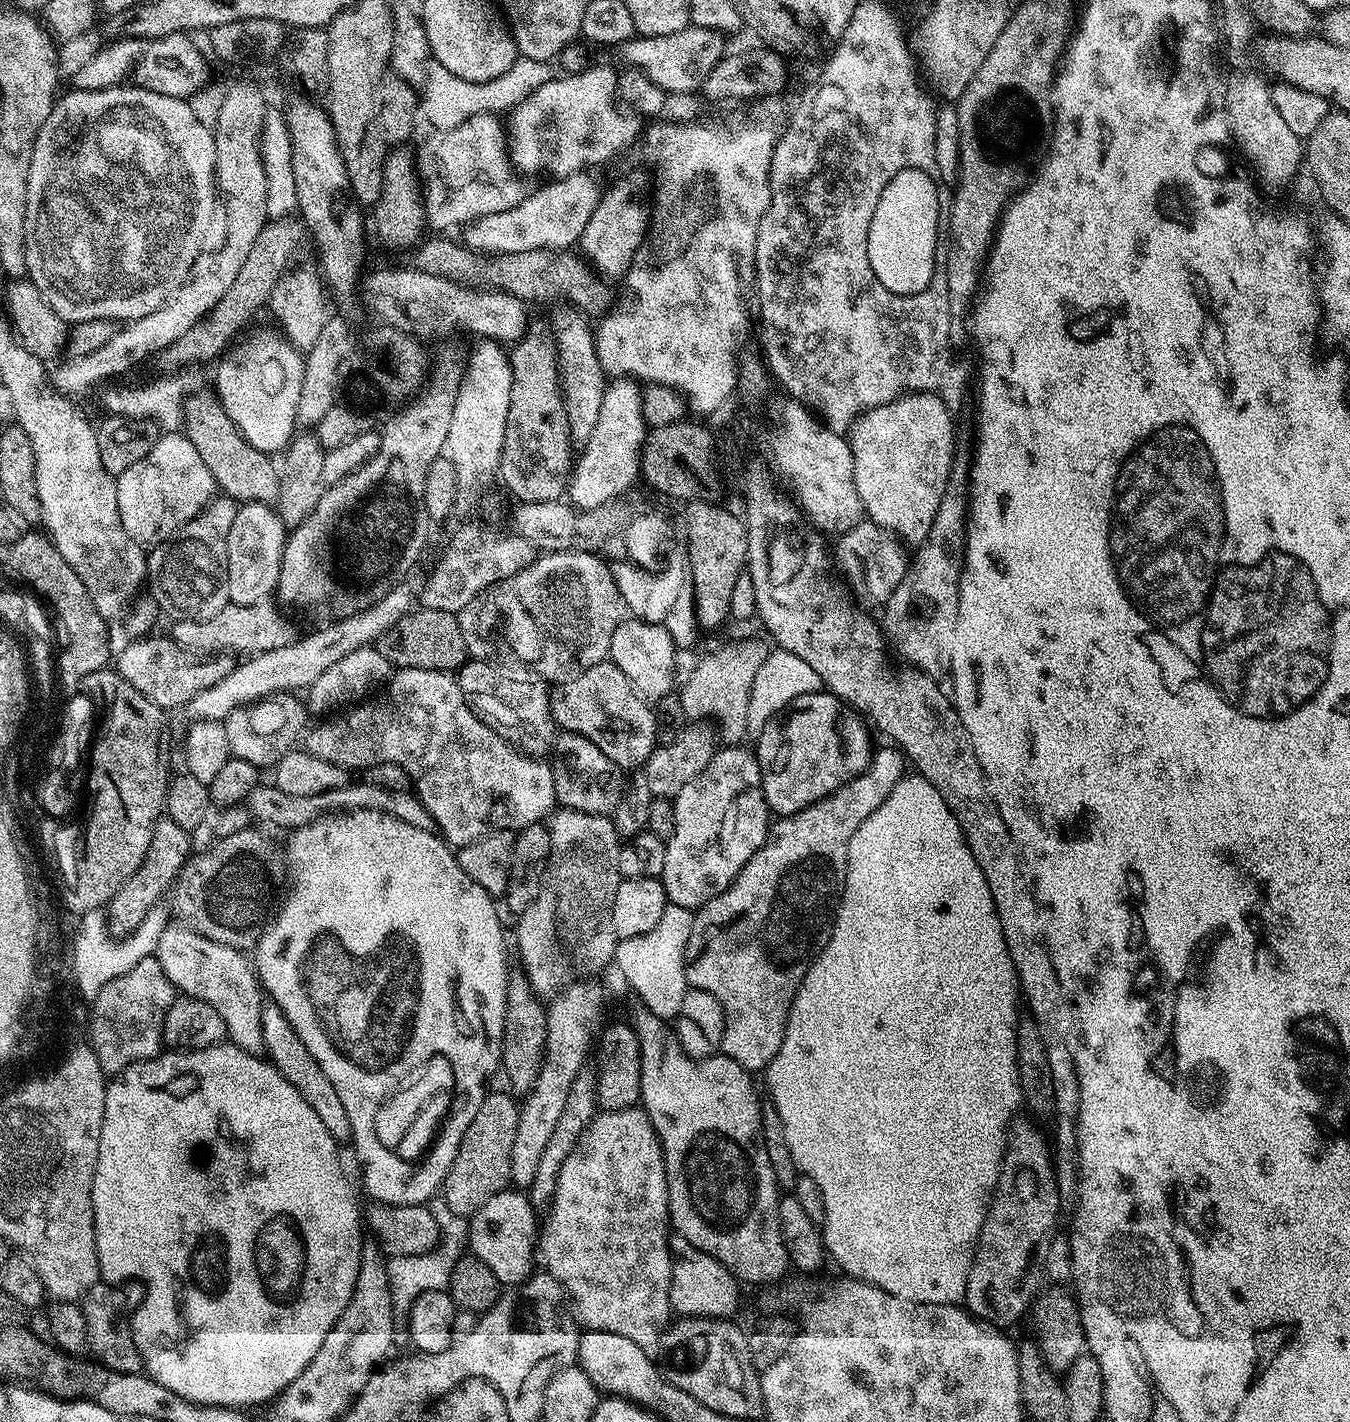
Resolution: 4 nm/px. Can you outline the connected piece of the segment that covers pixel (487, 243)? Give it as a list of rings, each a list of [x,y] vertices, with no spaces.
[[[591,171],[574,172],[569,176],[549,179],[540,189],[529,191],[528,197],[502,214],[486,214],[463,229],[463,243],[483,254],[518,254],[539,248],[571,249],[586,229],[591,212],[601,198],[602,188],[596,185]]]

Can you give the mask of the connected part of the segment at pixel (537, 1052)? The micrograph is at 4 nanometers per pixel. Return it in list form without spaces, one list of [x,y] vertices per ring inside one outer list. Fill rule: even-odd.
[[[522,970],[509,973],[506,992],[506,1010],[503,1012],[503,1040],[500,1043],[501,1071],[505,1072],[513,1093],[520,1096],[531,1091],[538,1070],[544,1060],[545,1018],[547,1011],[533,991]]]

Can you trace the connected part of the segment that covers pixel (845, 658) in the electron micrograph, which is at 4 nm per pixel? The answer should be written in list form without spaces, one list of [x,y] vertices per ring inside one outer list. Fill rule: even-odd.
[[[820,534],[812,535],[816,536],[810,537],[801,546],[800,552],[795,553],[794,559],[799,562],[800,568],[792,572],[792,580],[788,580],[788,584],[784,584],[784,580],[776,580],[776,576],[784,572],[784,564],[780,564],[780,552],[772,552],[772,548],[764,548],[756,564],[746,565],[746,573],[753,580],[754,591],[757,595],[756,616],[764,623],[765,630],[772,635],[771,643],[779,651],[789,652],[802,658],[802,662],[806,662],[806,666],[810,666],[810,670],[818,674],[821,685],[827,691],[844,701],[848,707],[856,709],[857,713],[863,714],[873,725],[876,723],[892,739],[889,741],[904,753],[907,763],[911,767],[913,764],[916,767],[913,769],[923,776],[926,782],[930,782],[930,786],[934,786],[938,794],[942,794],[946,806],[952,811],[958,826],[964,831],[966,842],[982,874],[986,874],[986,886],[990,886],[990,894],[994,898],[994,910],[1002,926],[1002,938],[1006,938],[1006,950],[1010,954],[1010,962],[1014,962],[1016,978],[1020,981],[1022,1000],[1023,1003],[1028,1003],[1027,1015],[1038,1026],[1038,1034],[1046,1046],[1046,1059],[1050,1061],[1050,1075],[1054,1077],[1056,1133],[1051,1133],[1050,1140],[1054,1145],[1056,1185],[1061,1197],[1075,1197],[1078,1183],[1076,1115],[1080,1109],[1080,1087],[1078,1086],[1074,1051],[1076,1020],[1072,1017],[1072,1005],[1068,1003],[1066,990],[1062,990],[1062,982],[1058,982],[1058,974],[1050,958],[1050,950],[1044,937],[1044,917],[1040,904],[1036,901],[1032,881],[1006,822],[1002,822],[1002,814],[990,794],[984,771],[974,754],[974,746],[962,726],[960,715],[956,713],[956,705],[950,699],[949,693],[945,689],[943,692],[936,685],[935,675],[921,672],[915,666],[888,668],[890,652],[886,647],[886,637],[881,625],[877,621],[875,624],[867,616],[867,611],[859,612],[860,608],[855,603],[852,603],[853,605],[844,604],[843,598],[836,592],[835,582],[824,573],[828,564],[830,568],[830,552],[829,549],[828,552],[824,549],[825,537]],[[768,564],[776,564],[776,572],[768,572]]]

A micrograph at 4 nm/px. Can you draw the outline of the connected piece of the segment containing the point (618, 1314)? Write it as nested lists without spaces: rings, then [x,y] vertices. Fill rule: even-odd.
[[[643,1107],[601,1111],[593,1116],[576,1148],[562,1162],[547,1212],[548,1221],[543,1221],[538,1232],[538,1256],[542,1264],[544,1260],[546,1271],[564,1287],[577,1321],[594,1332],[622,1334],[622,1338],[630,1338],[635,1344],[655,1345],[672,1312],[672,1254],[668,1250],[670,1221],[664,1151]]]

